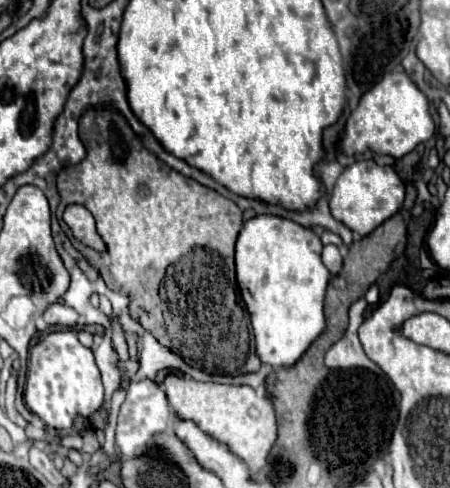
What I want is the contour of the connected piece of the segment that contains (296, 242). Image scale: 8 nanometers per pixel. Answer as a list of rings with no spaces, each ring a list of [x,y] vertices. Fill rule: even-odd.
[[[256,215],[244,221],[244,227],[236,243],[236,281],[250,313],[256,351],[262,363],[268,363],[272,367],[290,367],[322,333],[324,293],[330,279],[330,271],[324,267],[320,259],[322,247],[324,245],[320,237],[314,233],[314,229],[302,227],[296,221],[282,219],[278,215]]]

